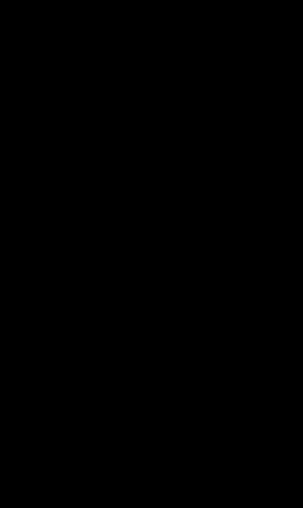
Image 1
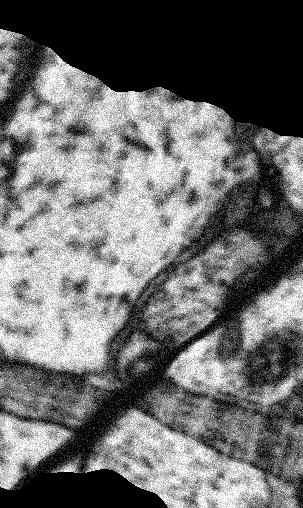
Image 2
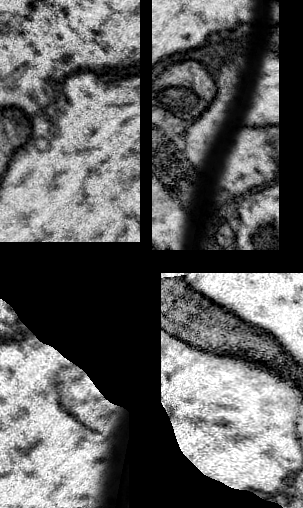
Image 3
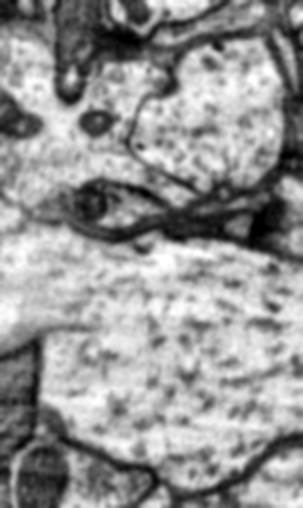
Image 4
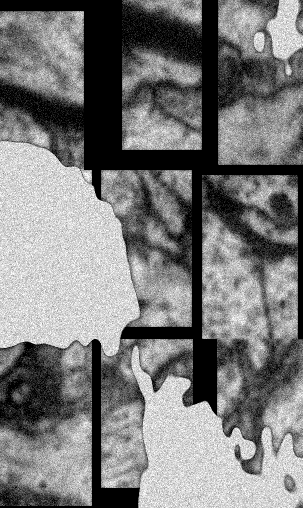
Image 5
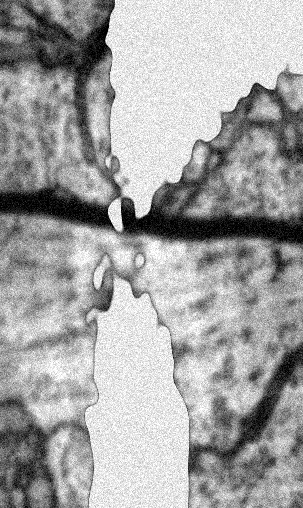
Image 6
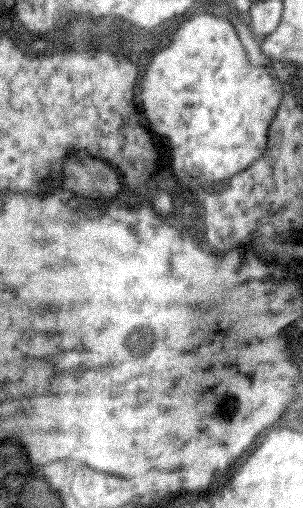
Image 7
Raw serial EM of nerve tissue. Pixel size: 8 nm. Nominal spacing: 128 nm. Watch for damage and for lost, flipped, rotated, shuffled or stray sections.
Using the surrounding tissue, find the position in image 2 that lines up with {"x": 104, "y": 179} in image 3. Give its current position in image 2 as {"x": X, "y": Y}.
{"x": 37, "y": 242}

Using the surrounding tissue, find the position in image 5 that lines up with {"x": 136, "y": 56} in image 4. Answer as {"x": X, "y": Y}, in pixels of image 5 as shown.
{"x": 280, "y": 247}

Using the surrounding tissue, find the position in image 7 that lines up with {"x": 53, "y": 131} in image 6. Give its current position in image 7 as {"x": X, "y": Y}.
{"x": 103, "y": 109}

